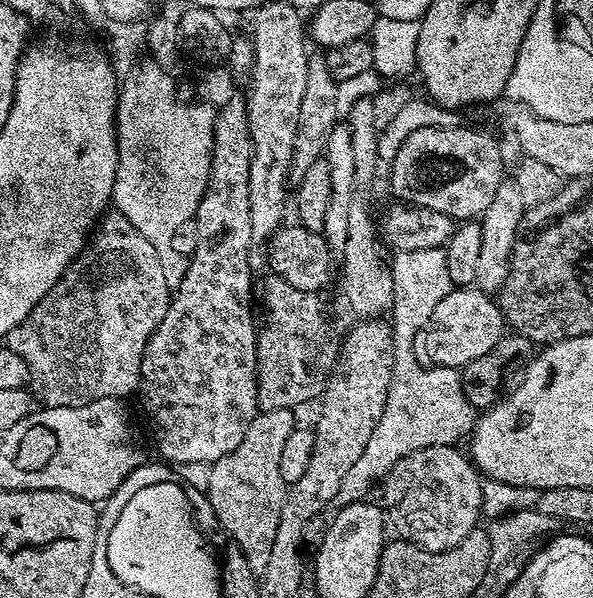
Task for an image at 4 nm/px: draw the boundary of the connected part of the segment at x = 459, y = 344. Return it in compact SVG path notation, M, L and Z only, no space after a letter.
M457 286L435 306L429 325L417 336L415 351L426 365L462 369L475 358L487 354L506 335L507 321L500 303L476 286Z

